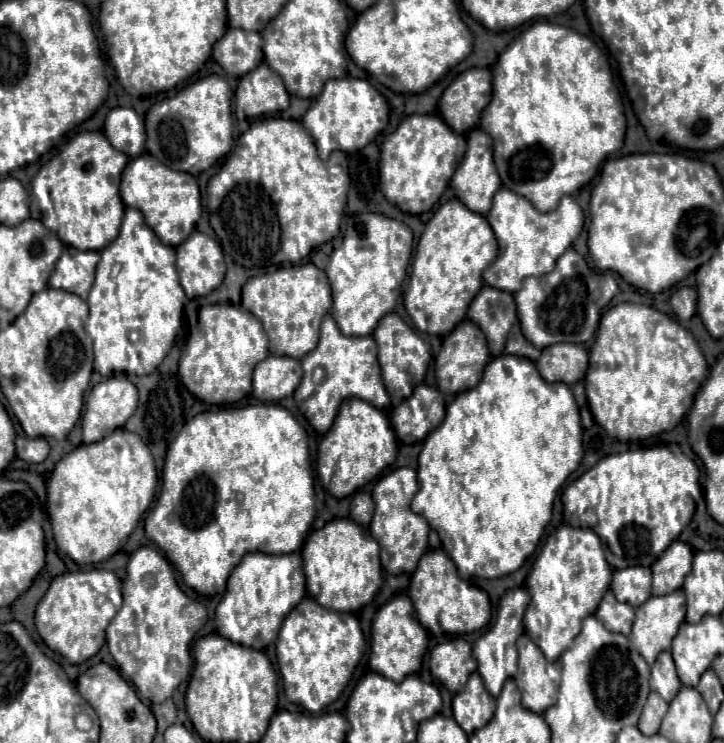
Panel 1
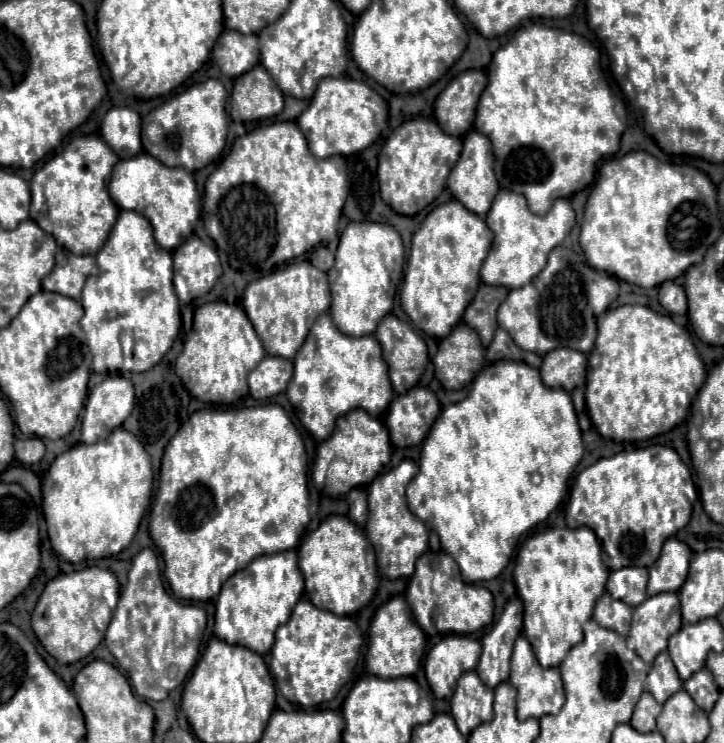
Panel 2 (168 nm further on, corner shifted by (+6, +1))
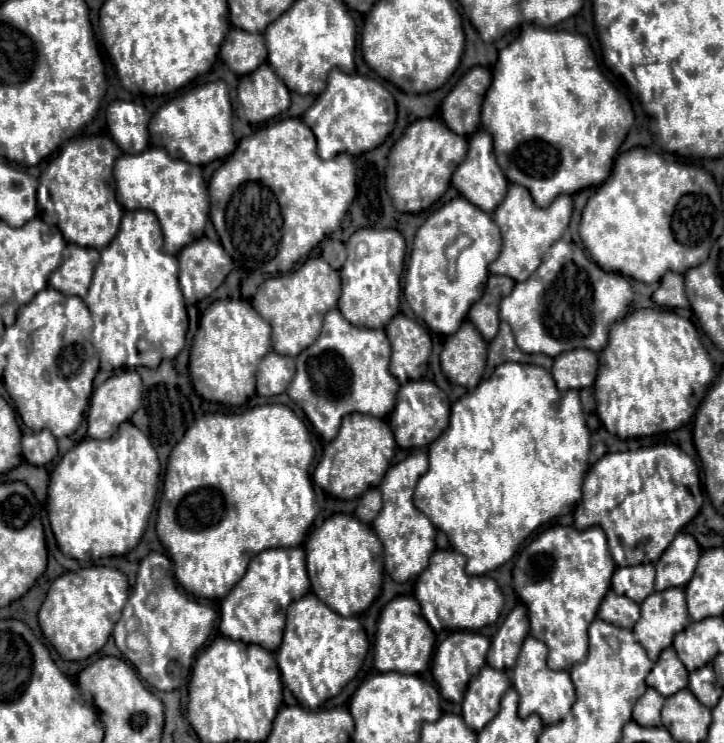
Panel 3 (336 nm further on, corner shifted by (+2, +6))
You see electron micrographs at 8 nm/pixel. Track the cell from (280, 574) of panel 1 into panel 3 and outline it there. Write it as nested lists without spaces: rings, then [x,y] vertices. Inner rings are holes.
[[[303,547],[289,549],[265,549],[247,567],[243,579],[221,601],[219,631],[235,641],[255,643],[267,651],[275,651],[281,645],[285,629],[285,611],[291,601],[309,593],[309,577],[305,569]]]

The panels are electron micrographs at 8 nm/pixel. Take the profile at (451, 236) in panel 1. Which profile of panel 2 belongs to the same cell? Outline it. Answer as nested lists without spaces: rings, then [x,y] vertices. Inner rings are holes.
[[[449,200],[427,214],[421,228],[413,234],[399,294],[401,306],[416,329],[435,338],[445,338],[461,322],[465,308],[481,284],[479,270],[491,240],[493,232],[485,220],[465,210],[457,200]]]

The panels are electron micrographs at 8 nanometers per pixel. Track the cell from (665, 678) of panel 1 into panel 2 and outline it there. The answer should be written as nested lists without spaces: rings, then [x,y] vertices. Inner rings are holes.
[[[661,652],[655,658],[655,662],[653,662],[653,666],[651,666],[651,670],[643,682],[643,688],[647,692],[651,692],[653,698],[657,698],[657,702],[661,702],[661,704],[669,696],[673,696],[677,690],[683,688],[683,682],[681,682],[681,678],[679,678],[667,652]]]

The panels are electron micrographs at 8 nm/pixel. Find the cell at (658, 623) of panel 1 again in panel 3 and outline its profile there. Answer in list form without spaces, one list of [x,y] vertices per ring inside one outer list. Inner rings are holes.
[[[665,589],[661,593],[651,593],[641,603],[641,617],[633,627],[633,635],[645,647],[647,657],[657,661],[659,653],[673,643],[675,633],[691,623],[685,609],[685,591]]]

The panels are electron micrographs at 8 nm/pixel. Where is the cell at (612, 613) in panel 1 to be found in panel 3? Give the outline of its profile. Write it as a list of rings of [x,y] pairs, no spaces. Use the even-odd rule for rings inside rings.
[[[609,589],[609,593],[605,595],[599,607],[597,617],[617,627],[633,629],[633,625],[639,619],[639,605],[635,601],[629,601],[629,597],[621,597]]]

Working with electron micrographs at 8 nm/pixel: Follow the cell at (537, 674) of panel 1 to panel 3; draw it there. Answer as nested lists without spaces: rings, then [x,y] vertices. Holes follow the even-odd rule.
[[[527,637],[523,641],[517,665],[513,667],[513,687],[519,691],[519,717],[529,717],[531,713],[537,713],[543,723],[555,723],[561,721],[573,701],[575,701],[575,689],[569,681],[567,671],[553,671],[547,667],[547,645],[535,637]]]

